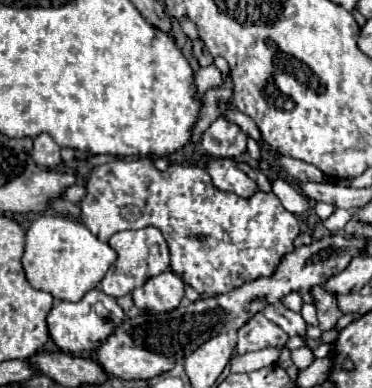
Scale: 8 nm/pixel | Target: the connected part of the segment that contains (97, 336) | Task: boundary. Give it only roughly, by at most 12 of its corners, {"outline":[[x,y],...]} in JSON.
{"outline":[[98,288],[48,312],[62,352],[94,350],[124,320]]}

